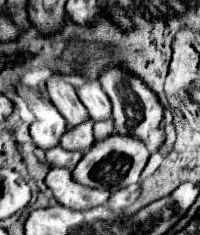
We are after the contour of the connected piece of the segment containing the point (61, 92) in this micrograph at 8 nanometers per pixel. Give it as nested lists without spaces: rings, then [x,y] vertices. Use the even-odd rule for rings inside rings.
[[[53,73],[47,79],[47,93],[55,107],[61,111],[61,115],[67,119],[67,127],[75,127],[89,117],[87,107],[77,97],[75,87],[69,81],[65,81],[61,73]]]

